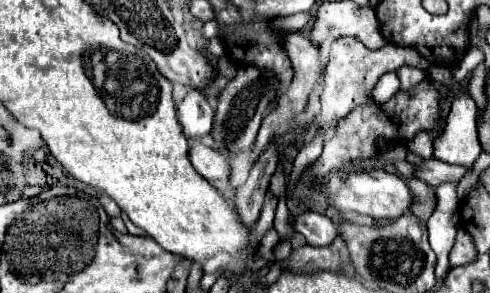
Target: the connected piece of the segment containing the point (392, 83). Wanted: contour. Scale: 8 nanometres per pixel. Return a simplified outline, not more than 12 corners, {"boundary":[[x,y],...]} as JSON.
{"boundary":[[388,72],[373,89],[375,103],[389,101],[399,89],[396,72]]}

